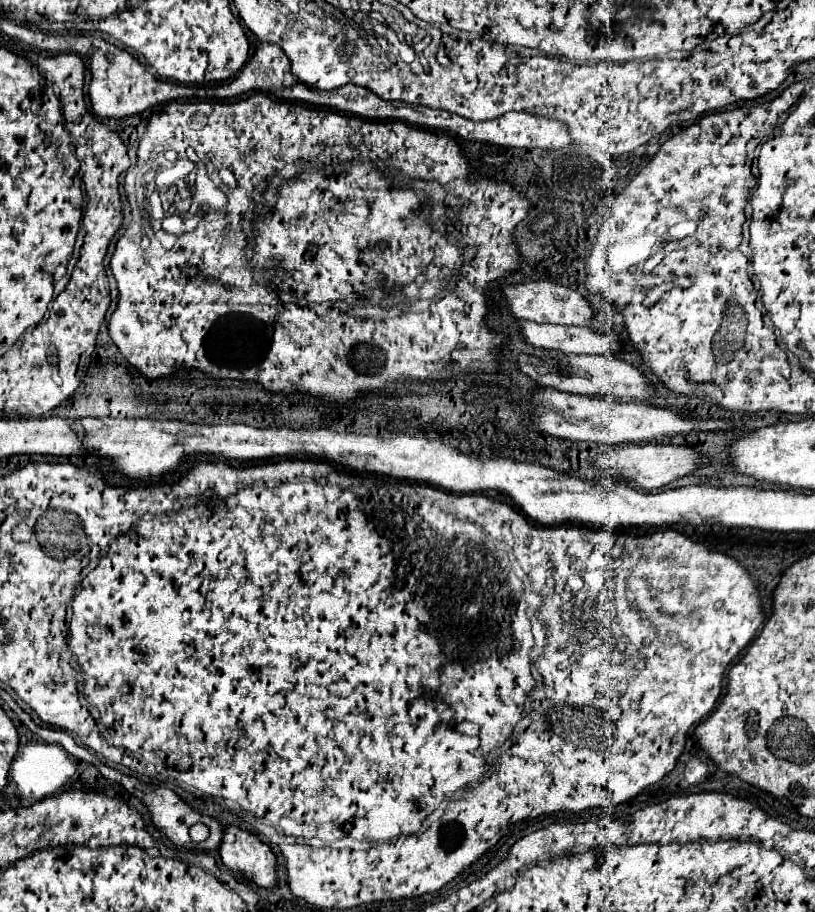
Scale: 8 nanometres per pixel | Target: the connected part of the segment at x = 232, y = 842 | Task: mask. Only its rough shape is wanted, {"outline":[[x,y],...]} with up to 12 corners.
{"outline":[[225,827],[223,865],[277,889],[277,857],[249,831]]}

